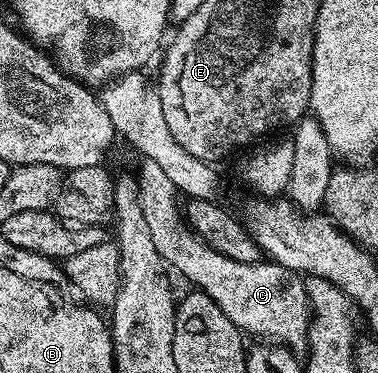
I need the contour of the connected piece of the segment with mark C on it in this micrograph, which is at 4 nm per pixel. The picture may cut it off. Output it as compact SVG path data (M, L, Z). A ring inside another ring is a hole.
M145 161L142 164L141 171L139 170L139 201L154 252L162 260L165 258L183 278L190 279L194 288L211 296L215 305L219 305L219 309L223 309L223 313L242 332L266 335L269 338L266 340L276 341L294 352L304 352L310 317L305 279L282 263L240 263L204 243L193 232L193 228L183 221L182 204L177 204L179 192L175 185L171 185L167 173L163 173L163 169L154 163Z

